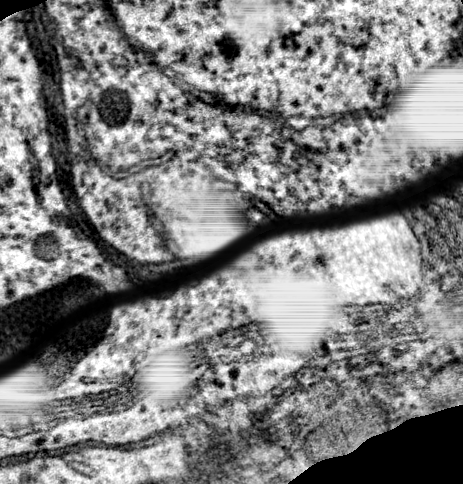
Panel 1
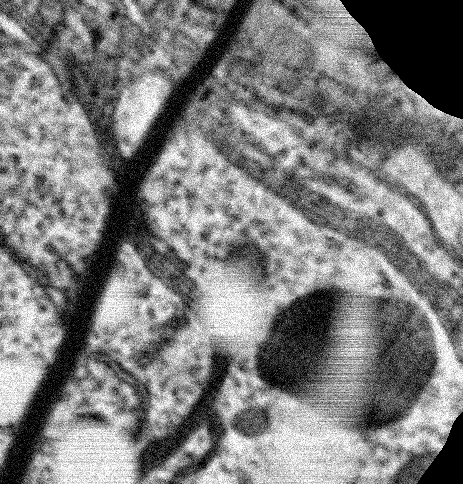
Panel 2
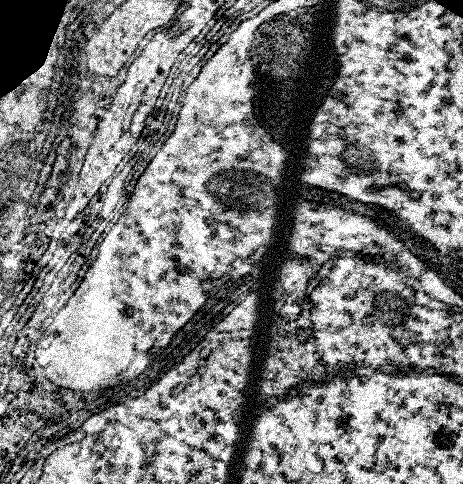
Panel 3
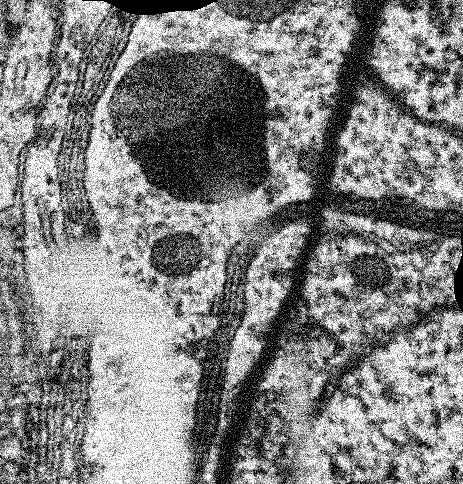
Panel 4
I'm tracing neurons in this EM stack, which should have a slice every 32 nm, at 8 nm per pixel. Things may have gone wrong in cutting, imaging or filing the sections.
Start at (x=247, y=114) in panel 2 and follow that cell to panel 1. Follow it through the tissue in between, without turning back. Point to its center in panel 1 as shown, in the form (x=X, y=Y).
(x=261, y=375)

